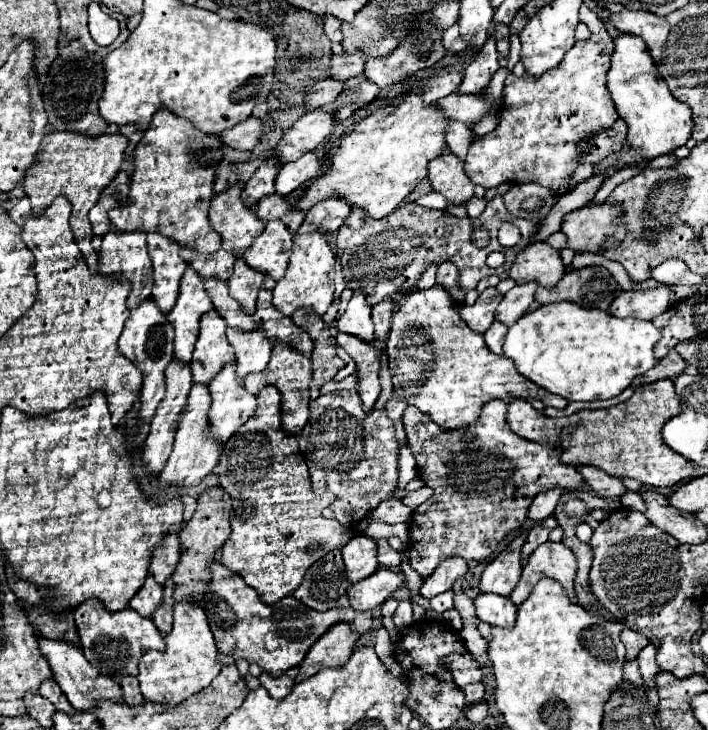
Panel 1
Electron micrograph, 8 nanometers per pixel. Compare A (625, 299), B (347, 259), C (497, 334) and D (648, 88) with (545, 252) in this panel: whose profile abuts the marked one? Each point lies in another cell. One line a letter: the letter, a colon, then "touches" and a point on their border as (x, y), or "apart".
A: apart
B: touches (516, 256)
C: apart
D: apart

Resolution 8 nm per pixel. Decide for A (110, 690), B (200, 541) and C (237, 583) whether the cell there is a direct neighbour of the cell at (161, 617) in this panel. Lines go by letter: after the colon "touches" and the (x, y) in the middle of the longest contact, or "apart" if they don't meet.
A: apart
B: touches (173, 590)
C: apart

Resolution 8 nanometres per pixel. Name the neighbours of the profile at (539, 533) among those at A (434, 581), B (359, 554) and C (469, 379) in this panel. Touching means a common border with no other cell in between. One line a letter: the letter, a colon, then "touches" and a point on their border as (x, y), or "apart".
A: apart
B: apart
C: apart

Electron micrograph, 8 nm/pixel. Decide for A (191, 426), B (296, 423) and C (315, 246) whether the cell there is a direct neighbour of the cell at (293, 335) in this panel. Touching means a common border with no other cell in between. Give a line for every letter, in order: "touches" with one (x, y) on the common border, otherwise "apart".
A: apart
B: touches (293, 348)
C: touches (277, 308)

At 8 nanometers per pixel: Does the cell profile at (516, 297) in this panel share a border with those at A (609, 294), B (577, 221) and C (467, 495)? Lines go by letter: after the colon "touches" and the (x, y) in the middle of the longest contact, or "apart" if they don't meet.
A: touches (535, 292)
B: apart
C: apart

